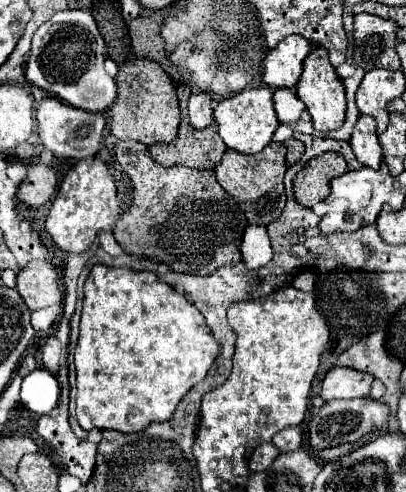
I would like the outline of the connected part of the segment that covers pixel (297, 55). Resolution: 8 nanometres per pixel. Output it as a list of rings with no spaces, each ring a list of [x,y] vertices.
[[[287,36],[265,58],[263,82],[269,88],[289,88],[303,72],[303,60],[311,52],[311,42],[301,36]]]

